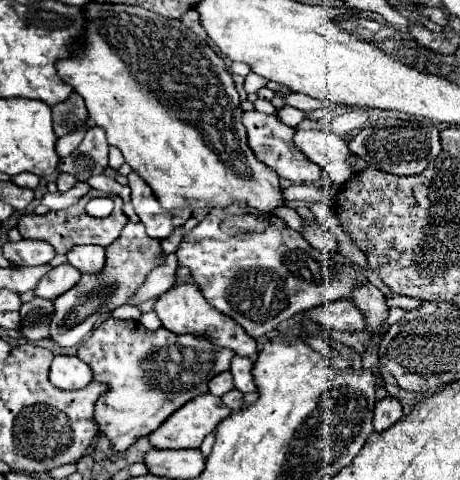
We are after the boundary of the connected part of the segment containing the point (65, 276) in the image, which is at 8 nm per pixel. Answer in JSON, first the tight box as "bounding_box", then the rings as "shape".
{"bounding_box":[34,264,80,300],"shape":[[[62,264],[52,268],[52,272],[48,272],[40,284],[36,286],[34,294],[44,298],[44,300],[56,300],[60,294],[68,292],[72,286],[76,286],[80,282],[80,272],[76,268],[72,268],[70,264]]]}

